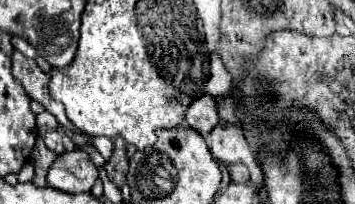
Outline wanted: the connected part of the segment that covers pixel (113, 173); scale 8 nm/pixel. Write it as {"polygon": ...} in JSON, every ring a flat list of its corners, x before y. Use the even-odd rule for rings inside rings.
{"polygon":[[117,138,113,144,115,144,115,150,113,150,113,156,107,160,105,170,107,170,109,180,115,182,117,188,121,188,121,186,125,184,129,160,127,160,127,156,125,156,125,142,121,142,121,140]]}

